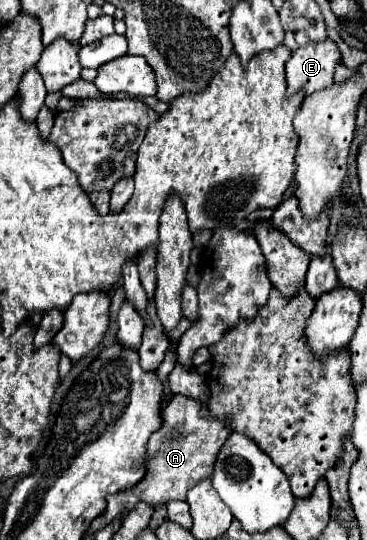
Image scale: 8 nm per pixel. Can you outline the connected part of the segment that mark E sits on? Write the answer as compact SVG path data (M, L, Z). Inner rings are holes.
M331 38L317 44L307 44L297 48L297 52L287 60L287 96L303 90L305 96L333 84L333 72L339 64L341 54Z

